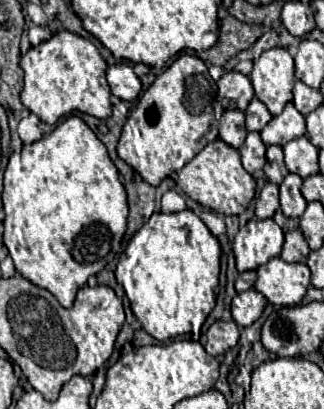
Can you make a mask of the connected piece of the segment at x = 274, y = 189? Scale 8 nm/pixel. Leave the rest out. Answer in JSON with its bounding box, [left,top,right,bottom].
[256,182,280,220]

